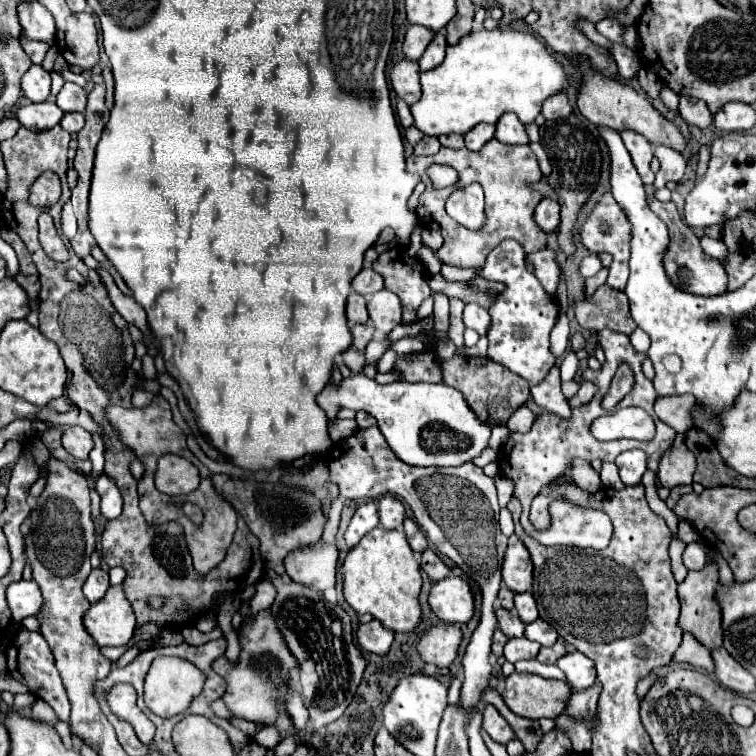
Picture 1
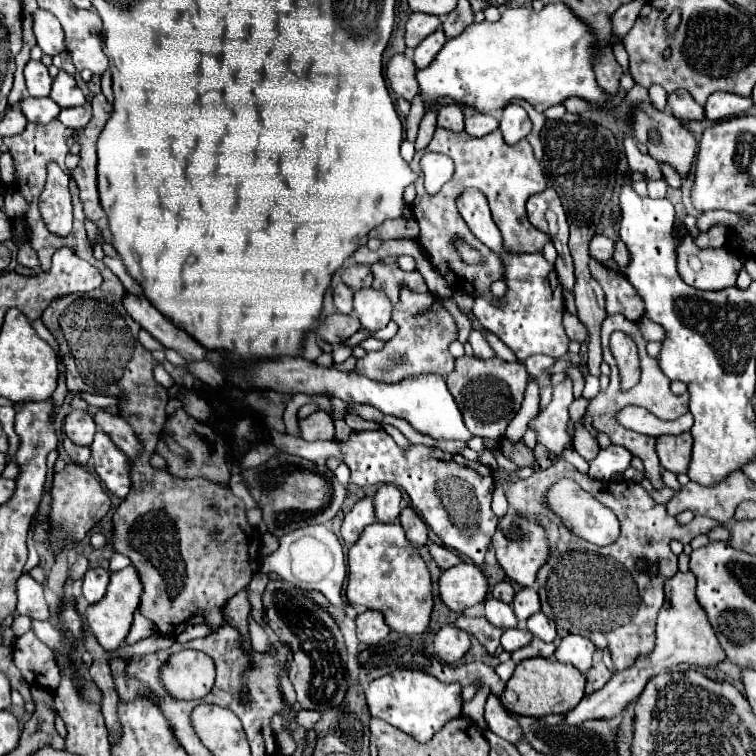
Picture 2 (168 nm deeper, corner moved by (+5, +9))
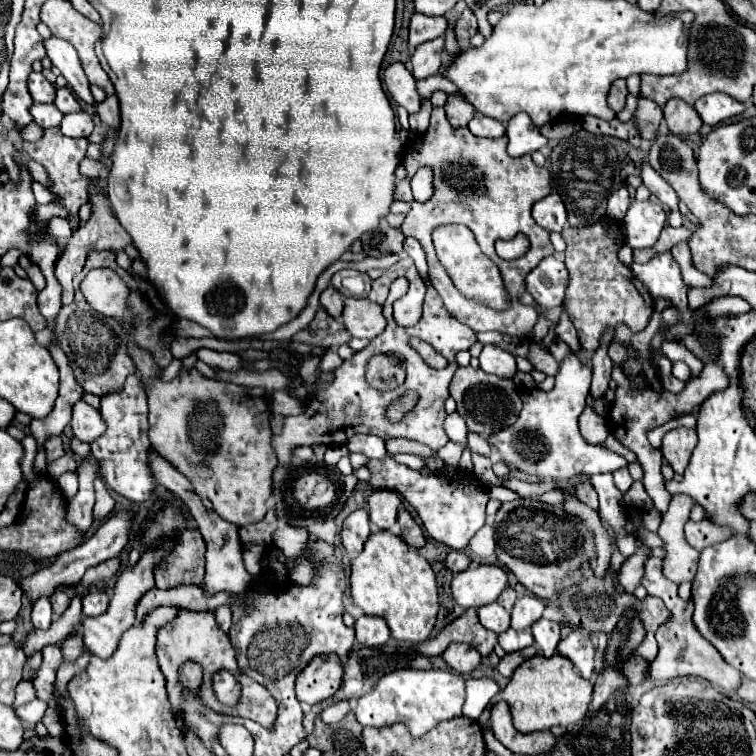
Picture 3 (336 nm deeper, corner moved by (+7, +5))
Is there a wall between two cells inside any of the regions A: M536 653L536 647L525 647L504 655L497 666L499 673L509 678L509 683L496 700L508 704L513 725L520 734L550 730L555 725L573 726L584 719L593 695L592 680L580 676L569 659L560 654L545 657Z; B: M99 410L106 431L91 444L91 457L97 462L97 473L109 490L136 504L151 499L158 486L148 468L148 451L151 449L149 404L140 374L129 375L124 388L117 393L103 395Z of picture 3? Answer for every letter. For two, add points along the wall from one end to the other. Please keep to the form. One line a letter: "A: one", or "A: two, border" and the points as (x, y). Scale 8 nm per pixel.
A: two, border (536, 654), (529, 656), (510, 675), (510, 678)
B: one

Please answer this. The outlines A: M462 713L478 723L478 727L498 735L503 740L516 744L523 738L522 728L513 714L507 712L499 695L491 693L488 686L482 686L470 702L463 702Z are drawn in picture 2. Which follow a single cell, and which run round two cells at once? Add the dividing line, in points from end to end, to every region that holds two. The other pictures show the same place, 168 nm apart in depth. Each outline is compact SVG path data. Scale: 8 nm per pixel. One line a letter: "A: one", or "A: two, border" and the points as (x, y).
A: two, border (492, 693), (484, 702), (483, 718), (487, 728)

